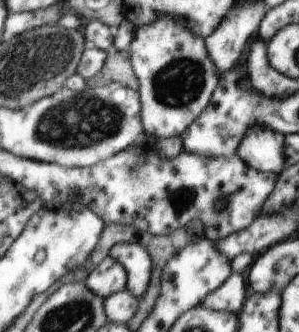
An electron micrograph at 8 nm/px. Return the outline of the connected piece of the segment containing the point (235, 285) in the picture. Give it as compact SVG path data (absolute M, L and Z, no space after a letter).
M231 273L231 276L214 293L204 299L204 307L216 311L232 311L238 313L244 305L246 291L249 293L247 281L241 273Z

